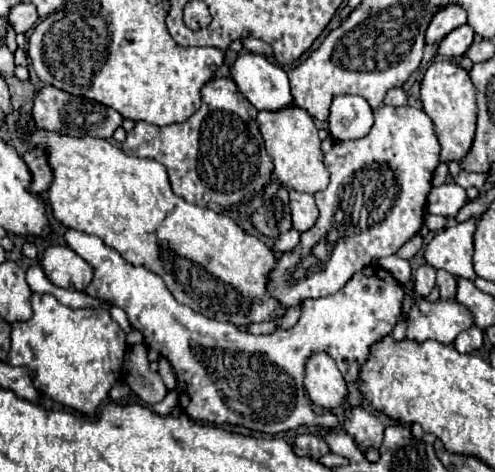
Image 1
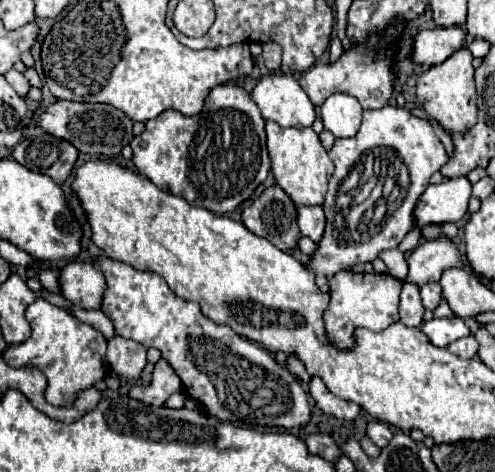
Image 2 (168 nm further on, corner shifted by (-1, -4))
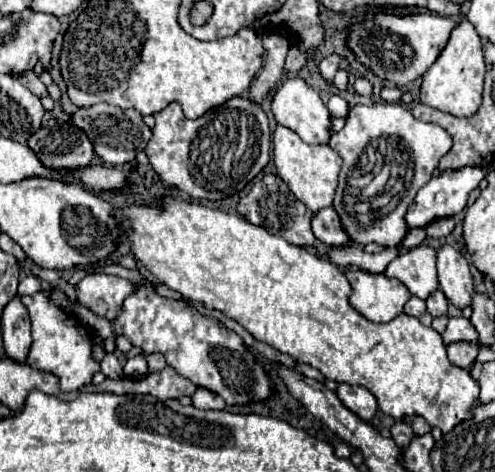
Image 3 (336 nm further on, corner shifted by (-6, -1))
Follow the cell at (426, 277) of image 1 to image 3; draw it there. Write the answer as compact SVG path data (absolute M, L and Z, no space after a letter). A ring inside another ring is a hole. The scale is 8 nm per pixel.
M436 289L428 299L426 299L426 305L428 305L428 313L432 315L432 317L438 317L438 315L446 315L446 309L448 309L448 299L446 299L446 295L440 291L440 289Z

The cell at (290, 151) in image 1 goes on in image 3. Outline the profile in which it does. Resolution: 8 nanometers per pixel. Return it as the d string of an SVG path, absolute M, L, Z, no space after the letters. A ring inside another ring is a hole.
M282 125L276 127L272 145L274 145L276 171L282 177L282 181L290 187L290 191L296 195L296 199L300 199L314 213L318 213L324 207L330 207L338 185L340 165L342 165L340 155L334 149L330 149L330 145L326 143L318 143L318 145L304 143L292 129Z

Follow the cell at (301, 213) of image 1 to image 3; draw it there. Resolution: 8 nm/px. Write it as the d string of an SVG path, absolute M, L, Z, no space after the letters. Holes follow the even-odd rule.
M326 207L312 217L312 231L326 245L344 245L344 243L348 243L348 235L342 231L340 217L332 207Z

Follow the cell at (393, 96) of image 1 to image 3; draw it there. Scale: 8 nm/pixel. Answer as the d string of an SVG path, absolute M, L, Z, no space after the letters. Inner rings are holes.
M384 87L380 91L380 97L386 103L400 103L402 101L402 95L404 95L404 89L400 89L400 87Z

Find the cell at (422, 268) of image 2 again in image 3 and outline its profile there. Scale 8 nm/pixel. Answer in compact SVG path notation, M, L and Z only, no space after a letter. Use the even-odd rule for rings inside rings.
M418 245L390 261L384 275L400 279L412 295L426 299L432 291L438 289L436 253L438 251L430 245Z

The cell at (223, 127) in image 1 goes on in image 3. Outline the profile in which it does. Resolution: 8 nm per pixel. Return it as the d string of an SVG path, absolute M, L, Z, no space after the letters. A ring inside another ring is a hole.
M236 95L206 111L198 119L186 119L178 103L170 103L156 115L146 155L160 179L194 199L222 201L240 193L266 165L270 151L270 125L258 103Z

